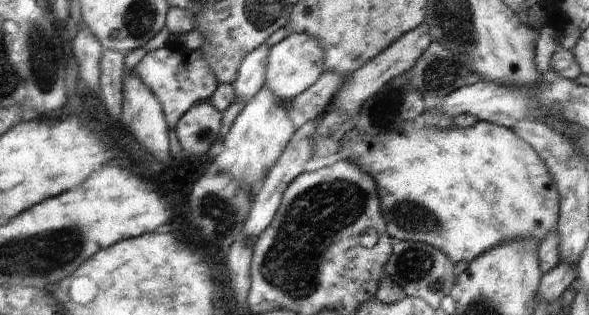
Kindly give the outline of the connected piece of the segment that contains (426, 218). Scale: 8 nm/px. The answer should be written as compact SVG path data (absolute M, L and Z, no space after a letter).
M477 120L473 126L469 127L458 127L453 124L451 127L447 127L447 129L431 129L431 126L426 125L419 131L416 131L413 129L412 121L405 121L399 131L394 130L389 133L375 135L375 137L351 131L347 135L345 142L343 142L343 139L339 141L338 151L342 149L351 149L347 160L353 162L361 171L365 171L365 173L373 177L373 181L377 185L377 193L379 193L381 211L385 217L387 233L392 238L399 239L399 241L413 241L433 245L435 249L441 249L455 264L459 263L459 261L470 263L473 259L479 257L481 253L485 253L489 249L505 243L505 241L533 237L533 239L541 242L558 226L559 197L551 173L549 173L549 169L541 161L541 157L537 155L535 149L526 141L523 141L517 133L513 133L512 128Z

